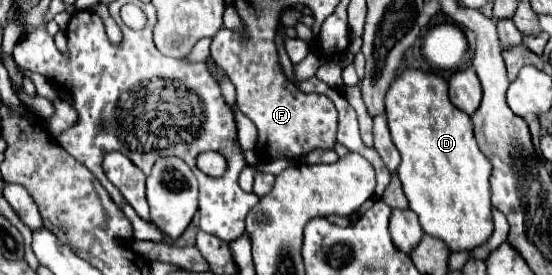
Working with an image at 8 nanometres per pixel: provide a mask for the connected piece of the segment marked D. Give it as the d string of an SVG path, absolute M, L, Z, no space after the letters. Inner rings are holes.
M403 69L389 85L389 91L385 95L385 107L391 139L401 155L399 179L403 183L403 191L409 199L411 209L419 217L423 231L431 237L445 241L451 251L473 251L477 245L483 245L493 233L489 199L491 163L477 147L471 117L451 105L447 95L447 81L431 71Z

